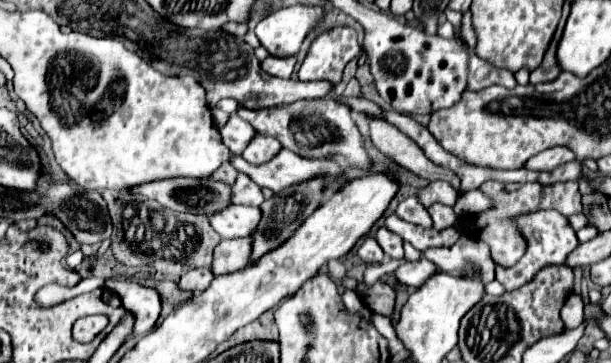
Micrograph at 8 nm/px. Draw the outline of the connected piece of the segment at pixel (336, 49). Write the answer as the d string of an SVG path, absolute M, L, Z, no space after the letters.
M334 27L312 43L306 61L300 67L300 81L326 79L336 85L342 79L346 63L360 53L356 31L348 27Z

